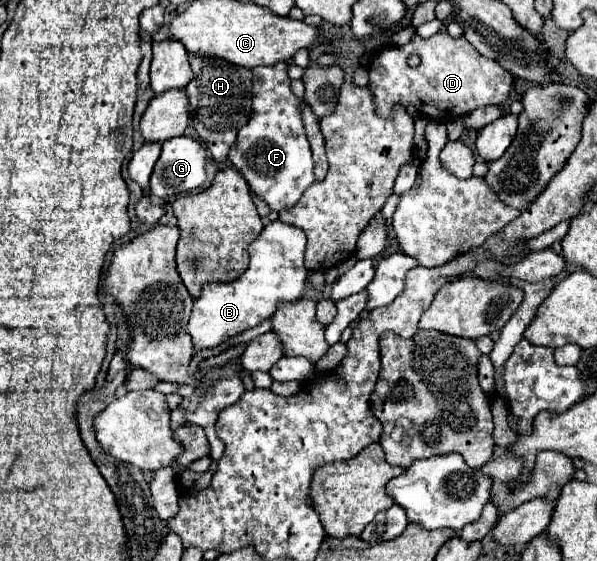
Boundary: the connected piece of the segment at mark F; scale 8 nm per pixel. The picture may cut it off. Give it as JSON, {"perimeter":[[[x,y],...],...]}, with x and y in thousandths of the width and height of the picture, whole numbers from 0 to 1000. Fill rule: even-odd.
{"perimeter":[[[479,111],[422,121],[422,135],[422,214],[399,232],[399,246],[389,257],[382,285],[412,317],[422,342],[439,353],[452,374],[469,378],[496,364],[506,342],[526,324],[526,292],[506,217],[509,182],[486,160]]]}

